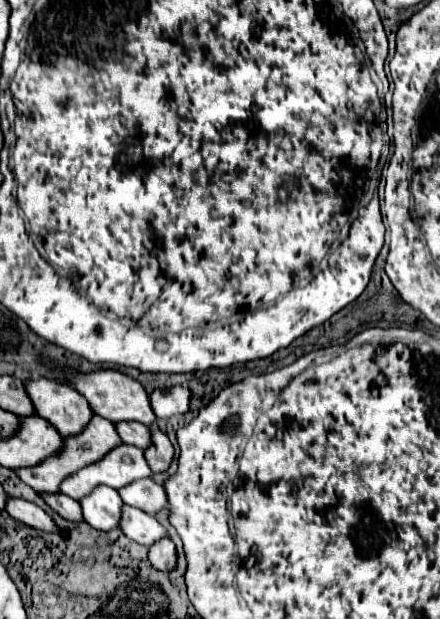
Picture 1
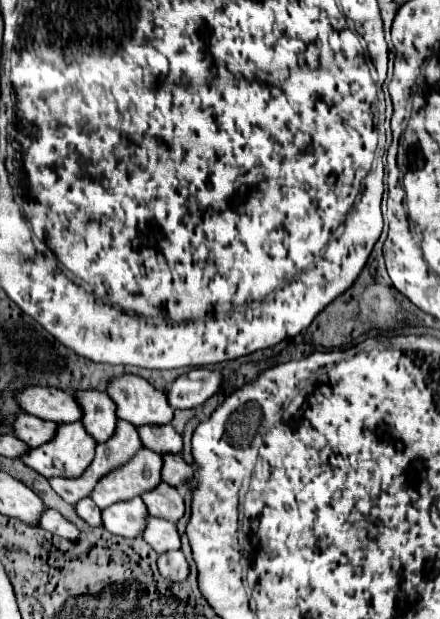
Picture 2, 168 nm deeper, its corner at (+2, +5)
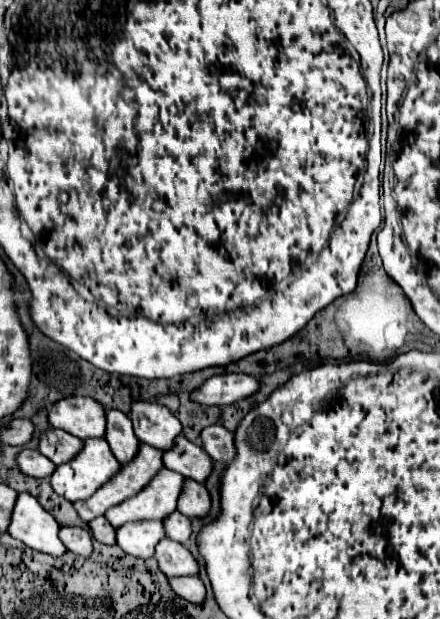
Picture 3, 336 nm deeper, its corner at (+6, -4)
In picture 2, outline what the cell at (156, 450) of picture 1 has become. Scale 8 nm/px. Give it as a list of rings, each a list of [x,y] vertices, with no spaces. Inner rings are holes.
[[[162,455],[164,457],[164,481],[172,487],[188,487],[194,479],[192,465],[188,465],[178,455]]]

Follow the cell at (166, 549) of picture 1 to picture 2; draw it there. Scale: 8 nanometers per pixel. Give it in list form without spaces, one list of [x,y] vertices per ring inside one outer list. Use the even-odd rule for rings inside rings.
[[[172,551],[172,553],[160,555],[158,569],[160,569],[162,577],[166,577],[170,581],[184,581],[188,577],[190,565],[188,565],[182,551]]]

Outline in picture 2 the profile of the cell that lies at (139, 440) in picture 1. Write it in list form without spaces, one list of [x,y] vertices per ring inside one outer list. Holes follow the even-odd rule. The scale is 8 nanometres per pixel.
[[[148,425],[144,429],[138,429],[140,439],[144,445],[156,453],[182,453],[182,435],[174,431],[174,427],[168,425]]]

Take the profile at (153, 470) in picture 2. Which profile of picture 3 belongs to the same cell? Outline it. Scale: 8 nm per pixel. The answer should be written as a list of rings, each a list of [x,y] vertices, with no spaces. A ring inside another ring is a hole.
[[[164,468],[160,474],[152,476],[140,494],[126,498],[120,502],[120,506],[112,506],[112,510],[108,510],[104,516],[114,528],[132,520],[162,520],[176,508],[176,498],[182,490],[182,482],[184,478],[178,472]]]

